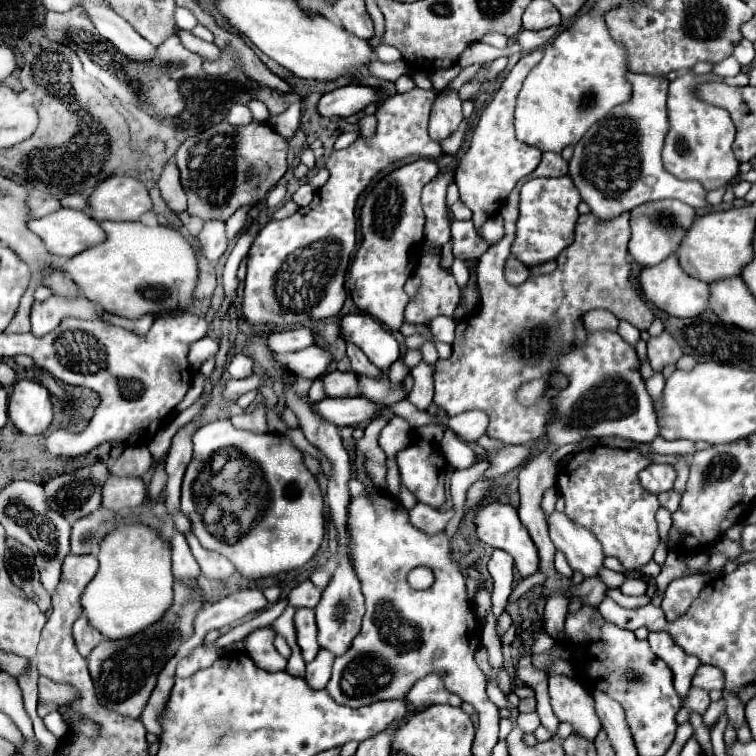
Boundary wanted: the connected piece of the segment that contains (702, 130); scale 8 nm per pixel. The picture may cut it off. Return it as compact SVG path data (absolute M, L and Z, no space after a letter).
M690 71L678 75L668 89L668 117L670 117L670 131L666 135L666 145L662 151L664 169L678 179L696 179L708 191L726 185L738 173L738 161L732 153L732 141L736 135L734 123L730 113L722 107L710 105L694 95L696 87L706 81L724 81L728 85L746 85L748 73L738 73L730 79L720 79L714 73L708 75L694 75Z

